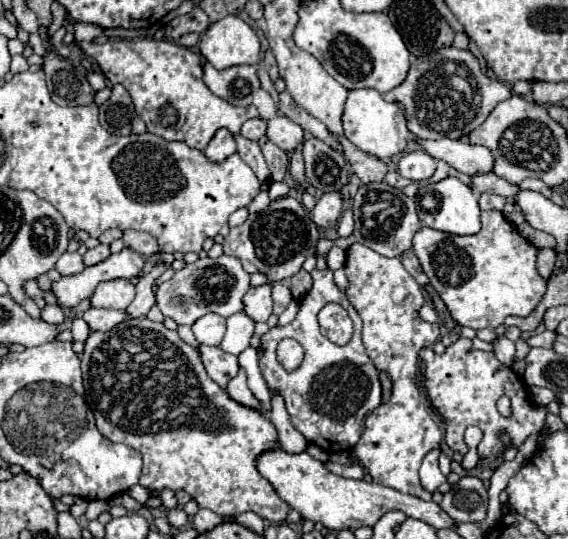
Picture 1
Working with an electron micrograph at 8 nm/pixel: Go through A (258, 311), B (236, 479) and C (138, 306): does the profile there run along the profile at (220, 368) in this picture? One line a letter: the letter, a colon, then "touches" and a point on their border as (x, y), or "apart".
A: apart
B: touches (207, 372)
C: apart

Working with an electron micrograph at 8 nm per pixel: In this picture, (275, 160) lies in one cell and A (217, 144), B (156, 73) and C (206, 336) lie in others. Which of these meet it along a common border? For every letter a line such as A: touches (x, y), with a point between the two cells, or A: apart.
A: apart
B: touches (265, 161)
C: apart

